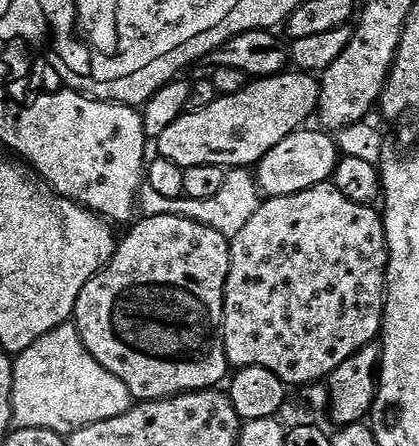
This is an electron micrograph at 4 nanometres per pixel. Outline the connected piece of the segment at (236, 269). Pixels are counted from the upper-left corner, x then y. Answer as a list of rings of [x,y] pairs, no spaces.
[[[332,182],[320,183],[311,189],[303,189],[303,193],[291,193],[283,197],[269,197],[260,204],[258,211],[251,221],[239,230],[237,236],[231,239],[229,245],[229,276],[225,282],[225,321],[223,330],[225,333],[225,352],[229,358],[229,366],[233,369],[243,367],[262,367],[263,369],[271,369],[271,373],[275,373],[275,377],[279,377],[286,385],[293,383],[298,389],[304,388],[306,385],[320,383],[328,380],[335,369],[339,369],[339,365],[343,365],[343,361],[347,361],[347,357],[351,357],[355,353],[359,353],[359,349],[363,349],[371,342],[374,342],[381,334],[381,319],[385,316],[385,274],[387,273],[387,265],[389,264],[389,250],[387,249],[387,241],[385,240],[385,220],[380,214],[376,215],[373,207],[364,207],[355,201],[347,201],[347,197],[343,197],[343,193],[339,193],[339,189],[335,189]]]

